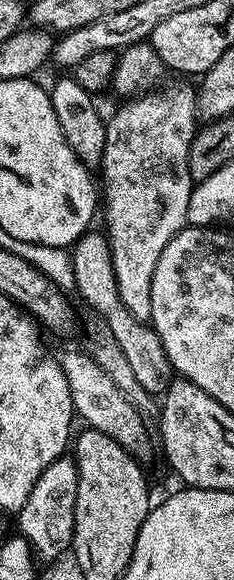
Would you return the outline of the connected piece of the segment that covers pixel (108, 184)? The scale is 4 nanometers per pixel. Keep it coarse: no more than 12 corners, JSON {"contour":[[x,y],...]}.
{"contour":[[194,85],[126,99],[105,126],[103,228],[119,298],[189,224]]}

